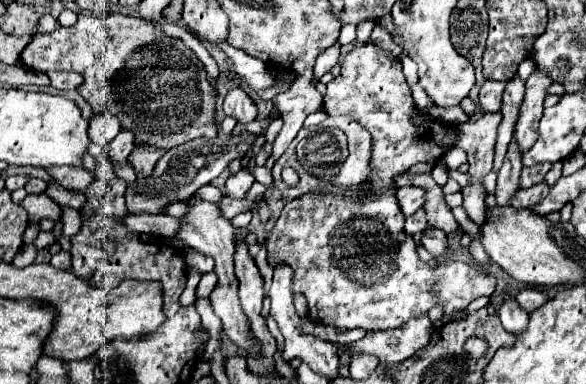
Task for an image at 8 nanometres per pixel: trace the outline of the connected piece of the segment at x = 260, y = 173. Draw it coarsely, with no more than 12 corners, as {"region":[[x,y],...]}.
{"region":[[245,160],[248,169],[255,180],[268,189],[272,183],[272,170],[266,166],[252,166]]}

